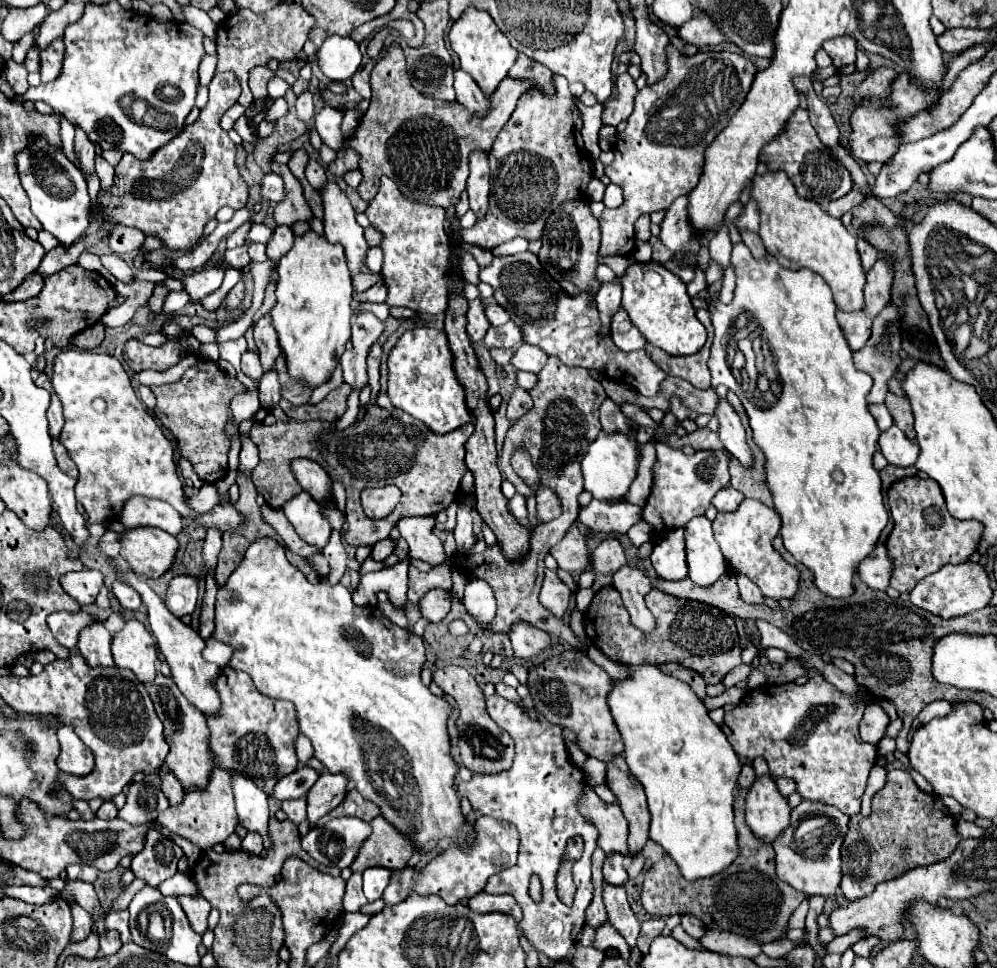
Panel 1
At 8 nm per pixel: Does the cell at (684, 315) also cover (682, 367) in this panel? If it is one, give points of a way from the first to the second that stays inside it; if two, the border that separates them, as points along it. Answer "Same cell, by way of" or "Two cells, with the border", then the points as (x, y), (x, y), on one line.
Two cells, with the border (664, 351), (666, 354), (669, 354), (673, 357), (688, 357), (692, 354), (697, 354), (703, 347)

